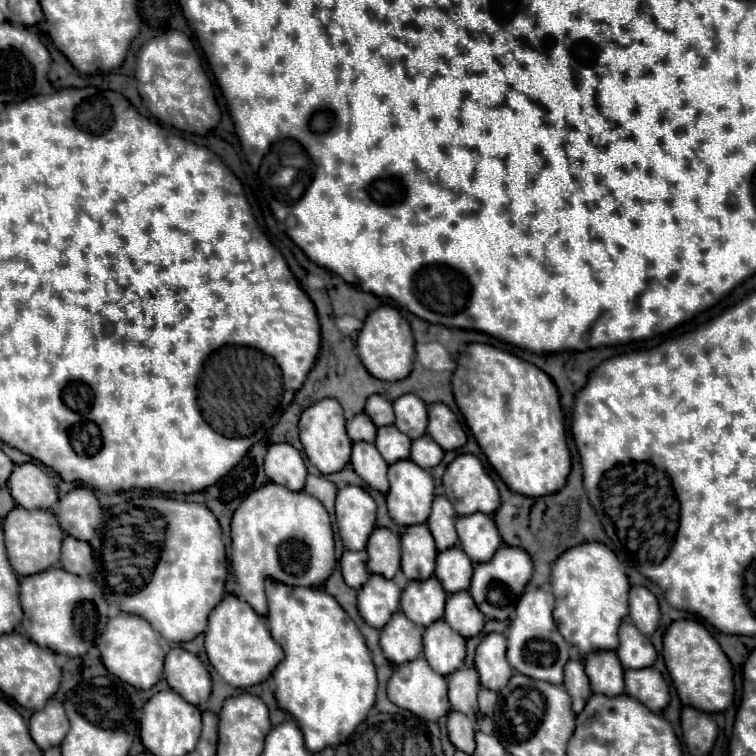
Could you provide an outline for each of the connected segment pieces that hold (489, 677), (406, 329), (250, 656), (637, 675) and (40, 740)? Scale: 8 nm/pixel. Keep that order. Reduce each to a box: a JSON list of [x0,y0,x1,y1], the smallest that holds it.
[[474,633,512,691],[358,307,414,381],[206,595,284,687],[626,667,670,713],[30,699,68,751]]

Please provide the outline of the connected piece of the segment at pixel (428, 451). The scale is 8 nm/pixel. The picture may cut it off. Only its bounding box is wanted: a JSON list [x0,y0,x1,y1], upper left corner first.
[410,435,444,469]

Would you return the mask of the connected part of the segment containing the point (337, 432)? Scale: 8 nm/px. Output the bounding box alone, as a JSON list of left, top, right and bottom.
[298,399,352,475]

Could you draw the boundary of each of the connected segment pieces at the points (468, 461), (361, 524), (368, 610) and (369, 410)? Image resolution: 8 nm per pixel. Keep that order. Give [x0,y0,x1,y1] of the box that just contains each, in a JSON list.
[[444,455,500,515],[336,485,376,551],[358,575,402,629],[366,395,394,427]]

